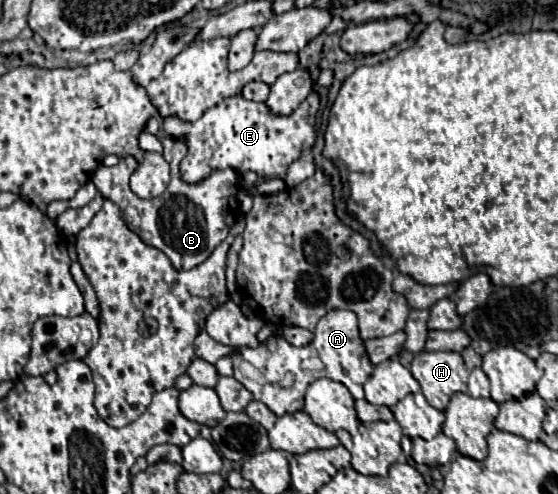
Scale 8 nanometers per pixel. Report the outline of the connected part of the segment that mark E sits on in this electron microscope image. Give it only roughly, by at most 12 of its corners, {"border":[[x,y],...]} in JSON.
{"border":[[318,92],[292,114],[232,96],[196,122],[188,144],[180,176],[216,170],[286,178],[316,142]]}

